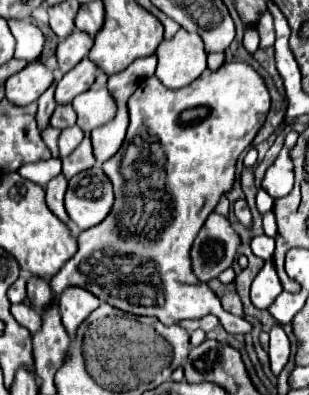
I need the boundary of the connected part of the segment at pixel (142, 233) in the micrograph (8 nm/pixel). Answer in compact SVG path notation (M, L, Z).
M148 56L134 60L124 72L108 78L108 92L116 100L116 116L110 124L92 132L92 146L96 160L104 162L102 168L114 184L116 202L102 224L78 236L78 252L50 280L50 288L56 296L70 286L98 292L100 288L80 272L80 264L94 252L112 250L158 264L158 274L164 284L164 304L132 304L132 314L156 316L164 324L216 314L230 334L246 334L252 330L252 324L234 314L226 314L208 284L186 284L186 260L190 260L190 246L208 214L214 212L220 196L232 188L238 156L252 144L266 120L270 110L266 82L250 64L226 62L220 70L204 70L192 84L170 90L152 76L154 68L156 56Z

